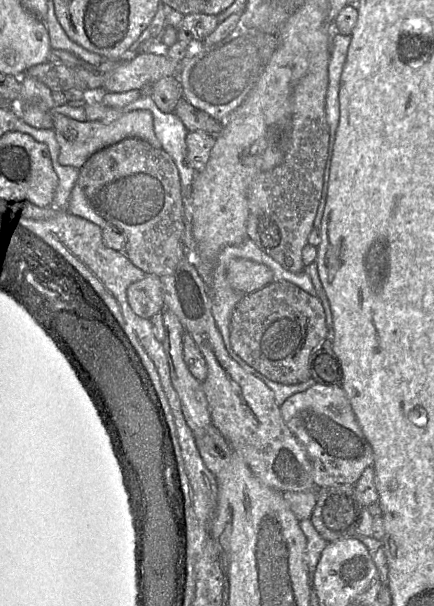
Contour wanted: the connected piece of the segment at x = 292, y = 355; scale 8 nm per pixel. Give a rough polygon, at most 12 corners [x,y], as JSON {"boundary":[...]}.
{"boundary":[[288,281],[245,294],[233,351],[287,385],[328,333],[320,299]]}

